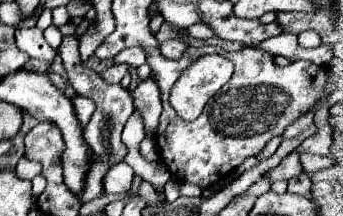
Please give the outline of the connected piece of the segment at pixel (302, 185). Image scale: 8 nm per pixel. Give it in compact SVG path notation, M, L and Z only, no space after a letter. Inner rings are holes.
M300 173L300 175L292 177L292 179L288 179L288 193L292 193L292 195L308 195L310 185L312 185L310 177L306 173Z

